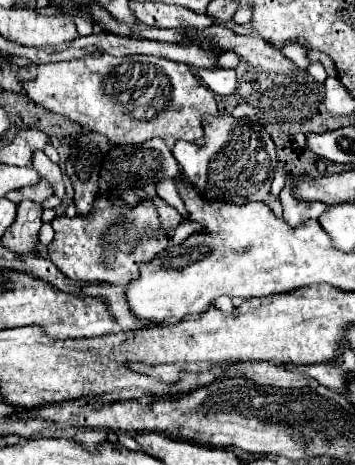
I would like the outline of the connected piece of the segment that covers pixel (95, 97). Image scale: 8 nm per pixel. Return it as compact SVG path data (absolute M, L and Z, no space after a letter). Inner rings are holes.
M99 55L83 57L63 63L47 63L37 67L37 77L29 83L23 83L27 95L43 105L45 109L59 113L89 131L105 135L113 145L139 145L151 137L161 137L169 149L173 149L177 139L199 141L203 137L203 117L217 115L217 101L213 91L209 91L187 65L173 63L161 57L149 55Z

